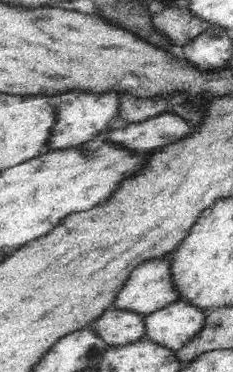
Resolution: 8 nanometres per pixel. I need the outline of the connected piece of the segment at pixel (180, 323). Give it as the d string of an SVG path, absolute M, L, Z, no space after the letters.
M179 298L146 316L145 338L177 350L196 337L207 324L207 309Z

